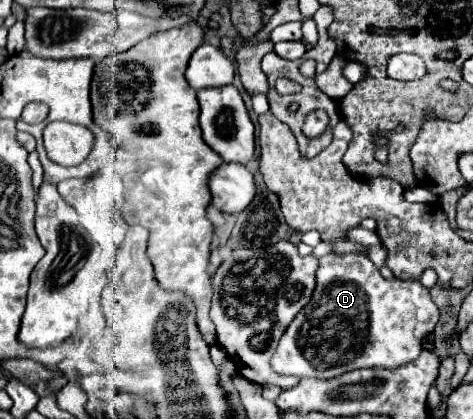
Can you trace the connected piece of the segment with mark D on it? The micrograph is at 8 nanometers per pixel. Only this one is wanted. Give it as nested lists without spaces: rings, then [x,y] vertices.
[[[358,252],[342,254],[342,256],[328,254],[320,258],[312,300],[296,314],[296,318],[290,322],[290,326],[286,328],[286,332],[278,342],[278,350],[272,356],[272,368],[278,374],[296,376],[300,380],[304,378],[328,380],[344,372],[366,368],[366,366],[394,368],[394,366],[406,364],[408,360],[414,360],[420,354],[422,338],[434,332],[438,318],[440,318],[438,306],[432,302],[428,288],[424,288],[420,280],[398,280],[398,278],[384,280],[378,268],[364,254],[358,254]]]

